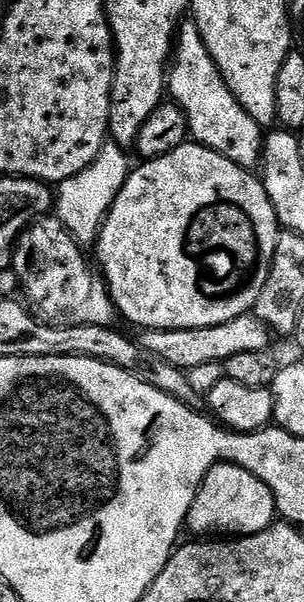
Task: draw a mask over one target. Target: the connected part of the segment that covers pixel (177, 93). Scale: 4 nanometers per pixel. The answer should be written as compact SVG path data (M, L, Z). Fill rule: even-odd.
M196 22L181 23L170 63L166 91L171 102L184 110L191 138L245 170L259 168L264 154L265 132L258 121L242 109L230 85L226 85L214 57L210 57L210 49L206 49L206 41L202 41Z

